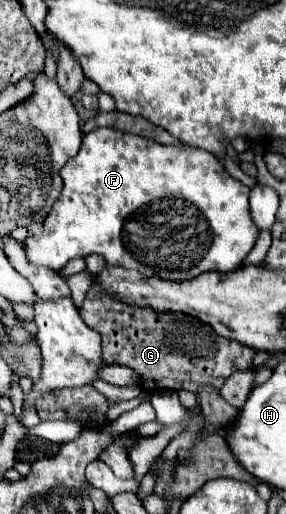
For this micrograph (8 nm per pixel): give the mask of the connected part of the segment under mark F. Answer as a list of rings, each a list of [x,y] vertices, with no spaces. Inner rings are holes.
[[[97,128],[97,130],[83,136],[83,144],[81,144],[79,154],[73,160],[69,160],[61,168],[59,174],[63,178],[63,192],[61,192],[59,200],[53,204],[53,208],[51,208],[51,212],[45,220],[43,234],[41,236],[27,236],[23,240],[25,246],[27,246],[29,262],[37,264],[37,266],[47,266],[55,272],[61,272],[67,266],[69,260],[87,258],[89,254],[101,254],[105,258],[107,266],[137,270],[147,278],[157,276],[157,278],[165,278],[165,280],[173,280],[173,282],[183,282],[183,280],[191,280],[191,278],[195,278],[203,272],[213,272],[213,270],[215,272],[233,272],[233,270],[237,270],[241,266],[241,262],[245,260],[245,256],[251,252],[251,248],[255,246],[257,236],[259,236],[259,230],[255,228],[255,224],[249,218],[249,188],[243,186],[239,180],[231,178],[225,172],[223,164],[213,154],[209,154],[205,150],[199,150],[199,148],[163,146],[163,144],[157,144],[153,140],[129,134],[129,132],[119,132],[119,130],[113,130],[113,128]]]

